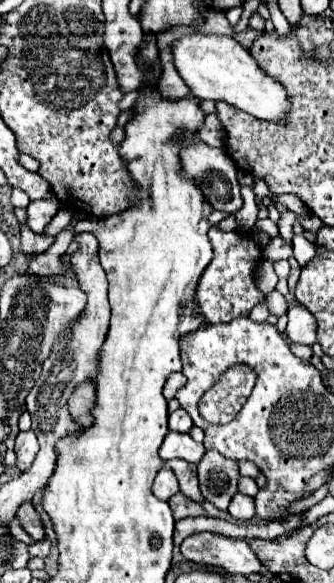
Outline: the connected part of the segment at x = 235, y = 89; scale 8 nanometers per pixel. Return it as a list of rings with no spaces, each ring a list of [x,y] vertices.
[[[188,33],[172,43],[172,61],[184,83],[190,87],[190,93],[198,99],[226,101],[258,119],[282,121],[288,111],[288,97],[284,87],[276,79],[264,75],[252,55],[228,35],[204,35]]]

